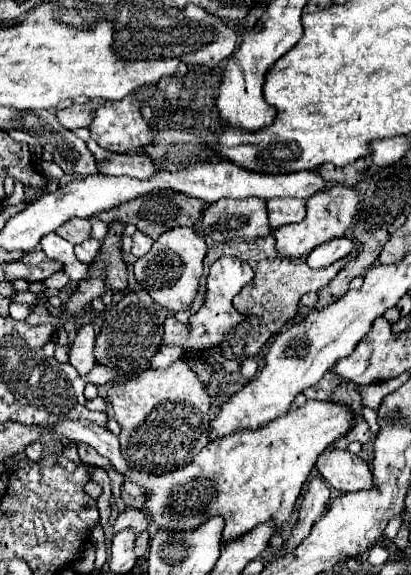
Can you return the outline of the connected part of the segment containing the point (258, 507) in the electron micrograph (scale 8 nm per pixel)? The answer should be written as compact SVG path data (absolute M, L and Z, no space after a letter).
M307 400L295 412L279 416L279 420L273 420L255 432L239 432L225 436L223 440L211 440L191 464L163 476L131 470L121 456L119 438L89 420L61 420L53 426L53 432L71 442L93 446L101 456L111 460L117 472L141 484L147 490L145 512L151 516L155 528L189 530L201 526L211 516L221 514L225 518L223 540L229 542L267 520L275 520L277 526L283 526L295 508L297 496L301 494L317 456L343 438L351 426L355 426L355 418L349 406L331 400Z

